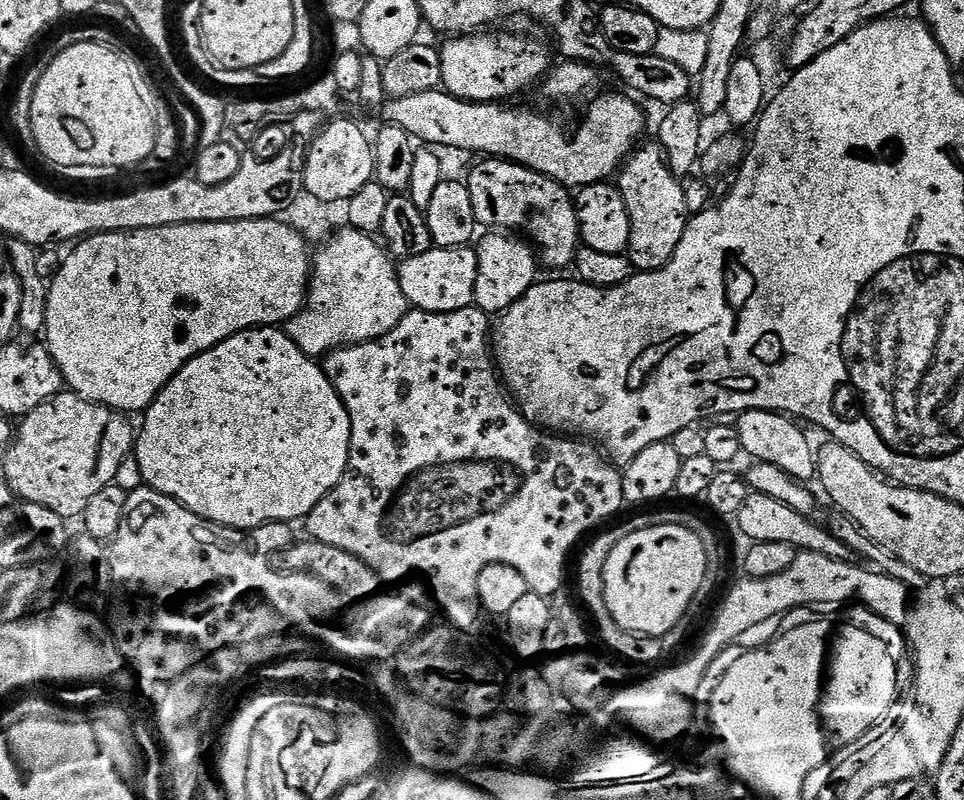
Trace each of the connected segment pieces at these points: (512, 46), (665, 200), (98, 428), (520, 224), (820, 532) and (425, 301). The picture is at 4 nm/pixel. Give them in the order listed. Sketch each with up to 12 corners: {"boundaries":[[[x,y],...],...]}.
{"boundaries":[[[508,32],[445,39],[443,91],[504,102],[549,71]],[[659,143],[618,173],[636,272],[670,262],[690,219]],[[65,390],[2,461],[21,501],[83,517],[134,452],[123,412]],[[510,160],[466,176],[477,225],[523,234],[543,263],[582,244],[573,193]],[[749,491],[734,517],[752,544],[786,542],[853,563],[846,542],[794,506]],[[437,248],[396,273],[421,312],[473,307],[476,248]]]}

